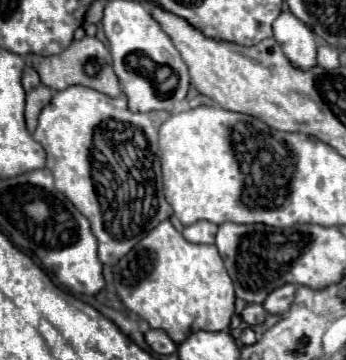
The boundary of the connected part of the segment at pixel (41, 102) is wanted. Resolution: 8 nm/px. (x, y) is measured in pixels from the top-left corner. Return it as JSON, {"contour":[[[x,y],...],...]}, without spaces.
{"contour":[[[39,86],[27,93],[27,107],[25,107],[25,121],[27,121],[27,129],[33,133],[37,127],[37,117],[41,113],[41,109],[49,103],[53,96],[52,91],[45,87]]]}

